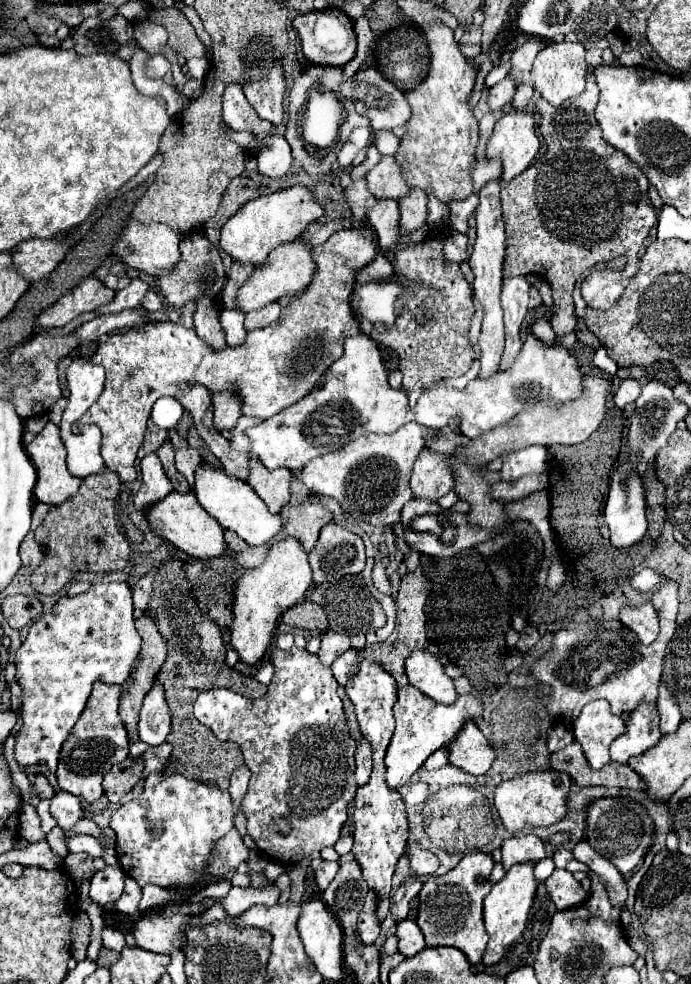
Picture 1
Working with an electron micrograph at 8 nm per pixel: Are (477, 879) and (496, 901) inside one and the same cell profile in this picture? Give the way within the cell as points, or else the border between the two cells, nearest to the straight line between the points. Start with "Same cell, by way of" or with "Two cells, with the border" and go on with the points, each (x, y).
Two cells, with the border (482, 961), (489, 941), (489, 933), (484, 925), (483, 908), (485, 898), (491, 891), (492, 884)

